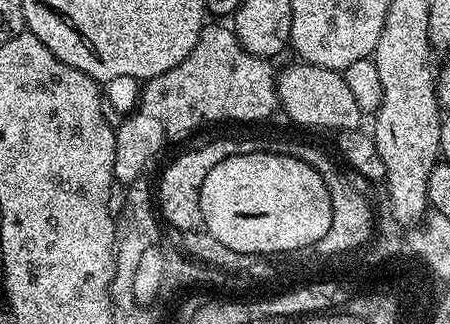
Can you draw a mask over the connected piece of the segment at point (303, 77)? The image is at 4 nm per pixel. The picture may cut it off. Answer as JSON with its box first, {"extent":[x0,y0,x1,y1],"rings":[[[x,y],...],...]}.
{"extent":[276,61,363,132],"rings":[[[298,61],[297,66],[289,66],[276,75],[277,100],[280,109],[293,122],[301,126],[322,126],[325,130],[340,132],[356,130],[361,126],[363,113],[351,96],[351,91],[344,82],[341,72],[310,66],[309,63]]]}

